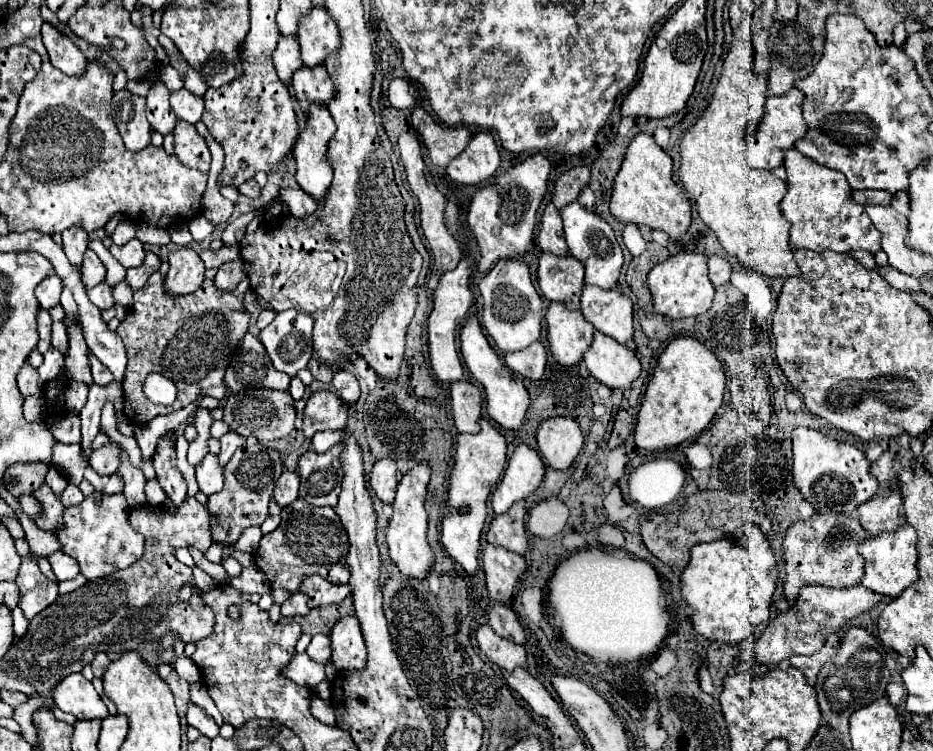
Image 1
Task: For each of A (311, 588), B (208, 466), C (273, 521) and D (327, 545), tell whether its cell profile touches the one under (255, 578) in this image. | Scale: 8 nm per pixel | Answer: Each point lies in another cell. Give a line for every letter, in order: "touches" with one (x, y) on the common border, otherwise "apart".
A: apart
B: apart
C: apart
D: touches (264, 573)

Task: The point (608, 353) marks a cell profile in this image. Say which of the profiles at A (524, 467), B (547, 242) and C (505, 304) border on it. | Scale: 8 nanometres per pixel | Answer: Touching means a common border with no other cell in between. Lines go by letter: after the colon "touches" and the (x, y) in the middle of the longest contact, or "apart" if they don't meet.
A: apart
B: apart
C: apart

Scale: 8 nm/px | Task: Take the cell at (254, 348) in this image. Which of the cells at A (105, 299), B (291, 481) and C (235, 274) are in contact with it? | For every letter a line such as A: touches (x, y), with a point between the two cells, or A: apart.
A: apart
B: apart
C: apart

